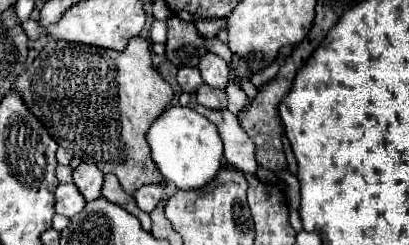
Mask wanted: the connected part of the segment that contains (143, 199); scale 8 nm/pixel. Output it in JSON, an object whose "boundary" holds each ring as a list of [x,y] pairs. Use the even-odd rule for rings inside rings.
{"boundary":[[[167,181],[143,185],[141,189],[137,189],[135,193],[137,193],[139,209],[143,209],[145,213],[151,213],[157,207],[157,203],[165,197],[165,191],[167,191]]]}

